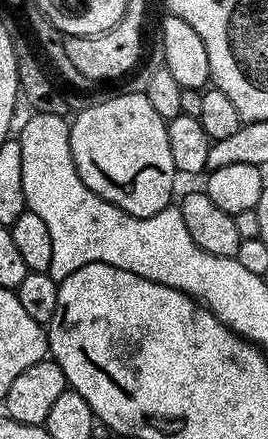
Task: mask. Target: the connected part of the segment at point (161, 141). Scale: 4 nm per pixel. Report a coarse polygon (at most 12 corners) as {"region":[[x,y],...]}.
{"region":[[146,93],[76,115],[77,171],[134,217],[172,204],[167,122]]}

